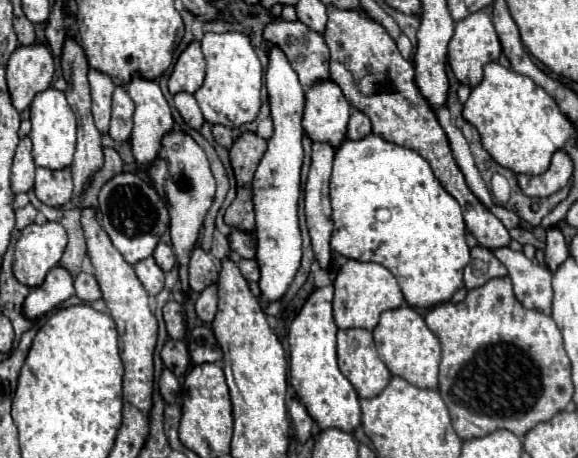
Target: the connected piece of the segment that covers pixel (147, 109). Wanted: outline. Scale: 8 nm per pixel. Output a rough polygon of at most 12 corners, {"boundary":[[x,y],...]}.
{"boundary":[[135,74],[125,90],[135,104],[131,146],[145,170],[173,128],[155,80]]}

